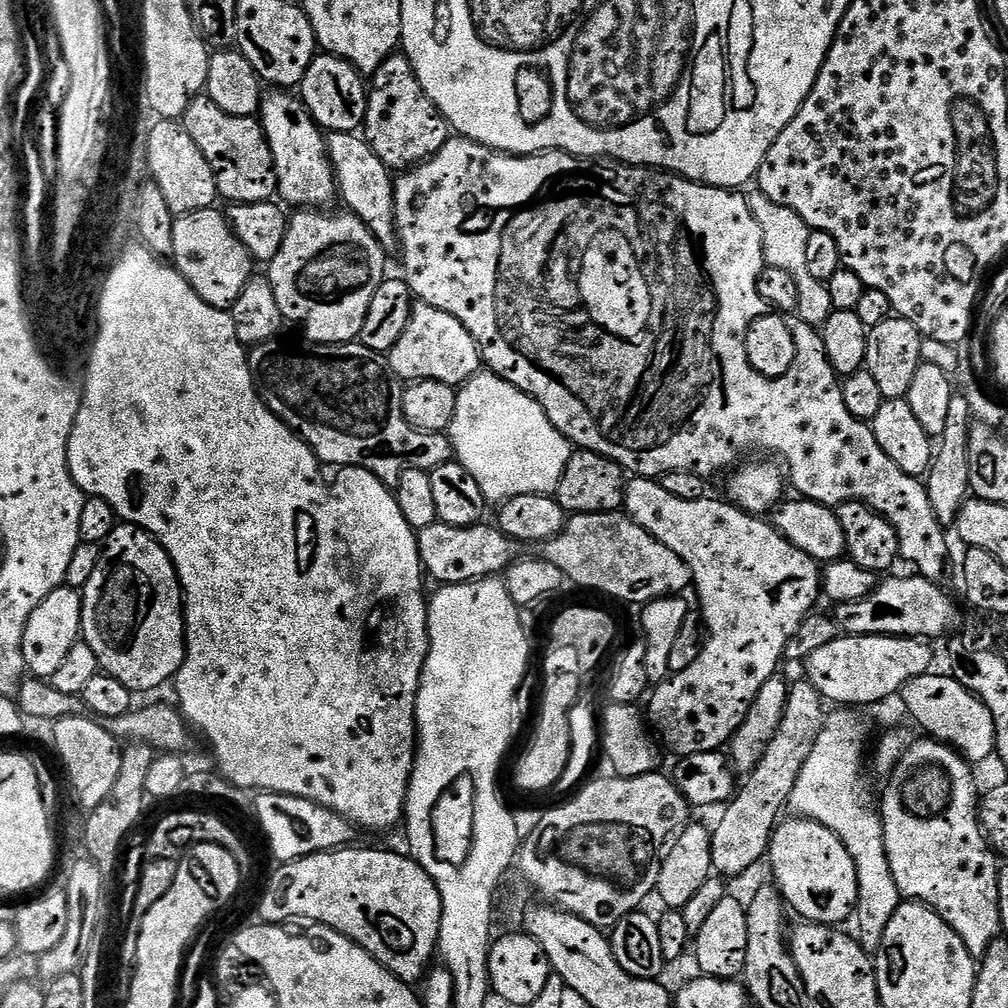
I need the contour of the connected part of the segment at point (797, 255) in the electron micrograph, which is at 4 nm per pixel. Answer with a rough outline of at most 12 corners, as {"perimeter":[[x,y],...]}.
{"perimeter":[[758,190],[765,265],[798,282],[799,319],[823,325],[833,306],[806,270],[808,223]]}

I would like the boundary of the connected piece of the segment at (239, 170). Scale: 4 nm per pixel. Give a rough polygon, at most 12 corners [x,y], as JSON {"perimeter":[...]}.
{"perimeter":[[195,96],[184,129],[232,204],[277,195],[274,158],[256,116]]}

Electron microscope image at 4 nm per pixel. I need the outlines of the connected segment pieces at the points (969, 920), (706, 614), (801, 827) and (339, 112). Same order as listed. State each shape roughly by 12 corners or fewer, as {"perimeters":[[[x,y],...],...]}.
{"perimeters":[[[917,739],[891,773],[901,897],[982,958],[1001,865],[955,748]],[[627,481],[692,575],[704,649],[651,693],[677,757],[723,749],[822,568],[727,499]],[[781,819],[766,860],[801,921],[840,926],[860,901],[838,834]],[[317,54],[298,86],[325,133],[363,129],[365,77]]]}

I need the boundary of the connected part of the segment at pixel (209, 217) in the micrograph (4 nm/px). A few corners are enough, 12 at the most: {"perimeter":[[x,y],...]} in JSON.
{"perimeter":[[215,207],[173,219],[174,266],[231,309],[254,261]]}

